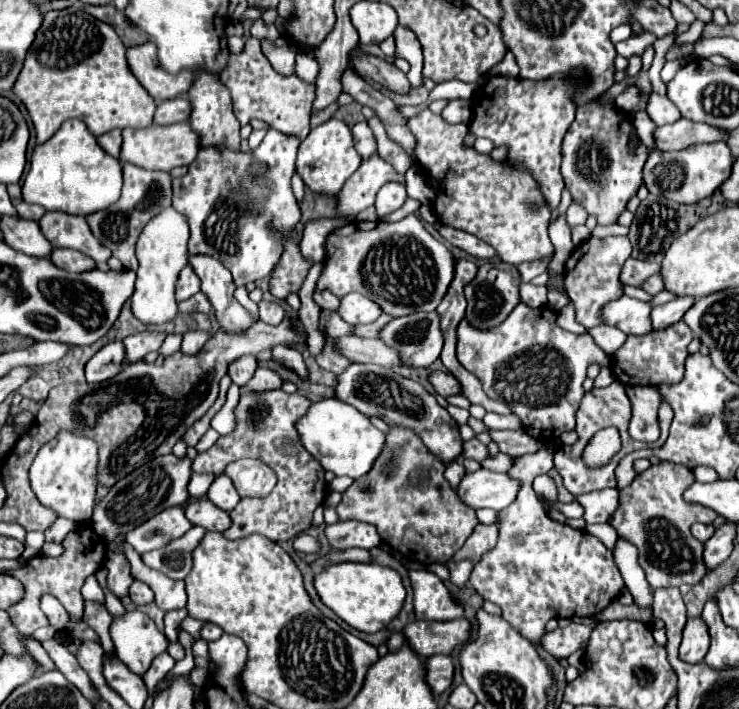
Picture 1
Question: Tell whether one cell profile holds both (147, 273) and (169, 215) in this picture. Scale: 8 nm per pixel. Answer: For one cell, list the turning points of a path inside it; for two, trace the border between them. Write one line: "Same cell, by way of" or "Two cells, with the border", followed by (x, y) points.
Same cell, by way of (165, 245)

